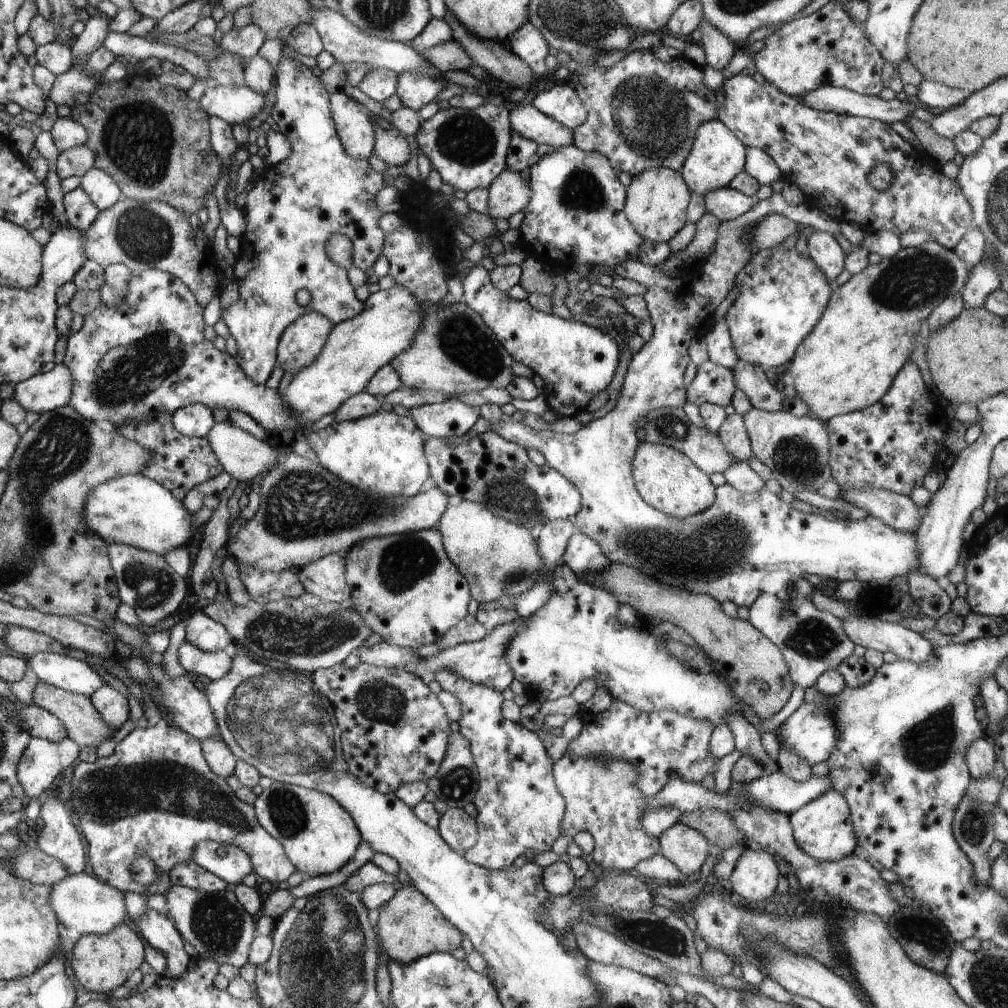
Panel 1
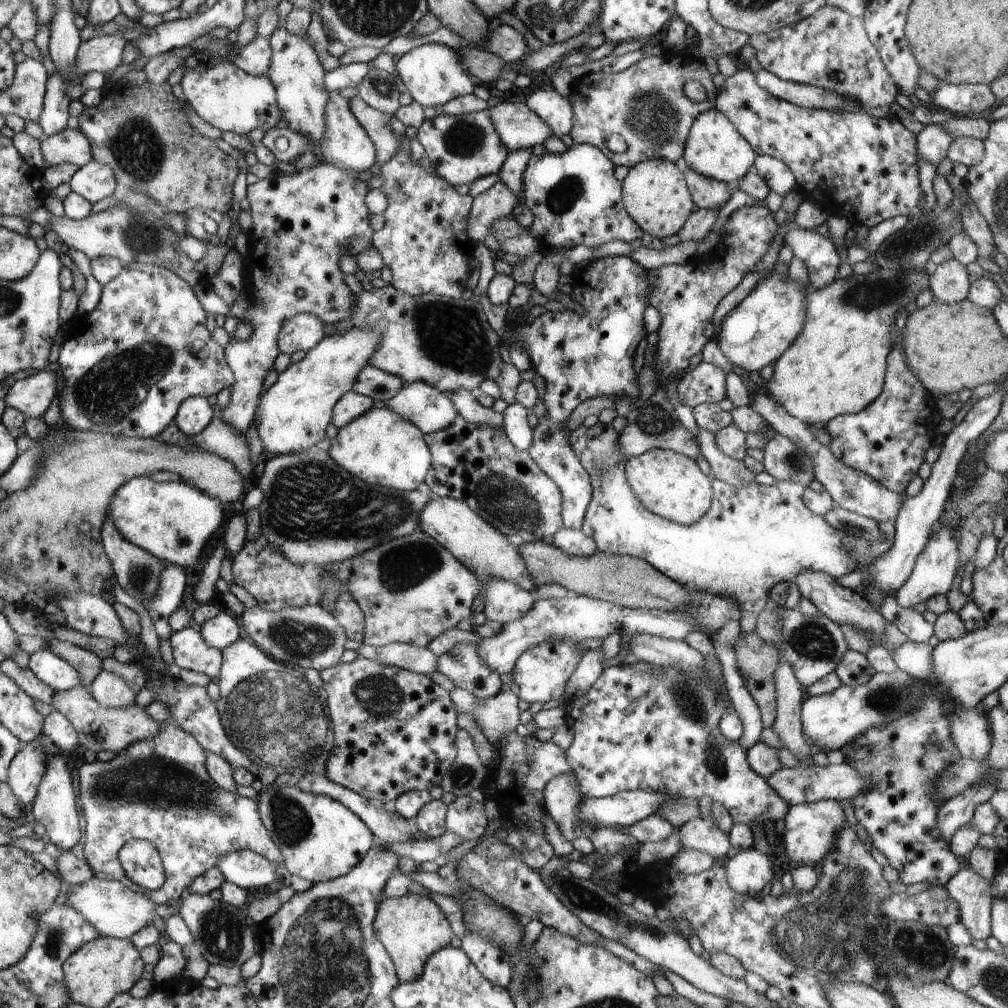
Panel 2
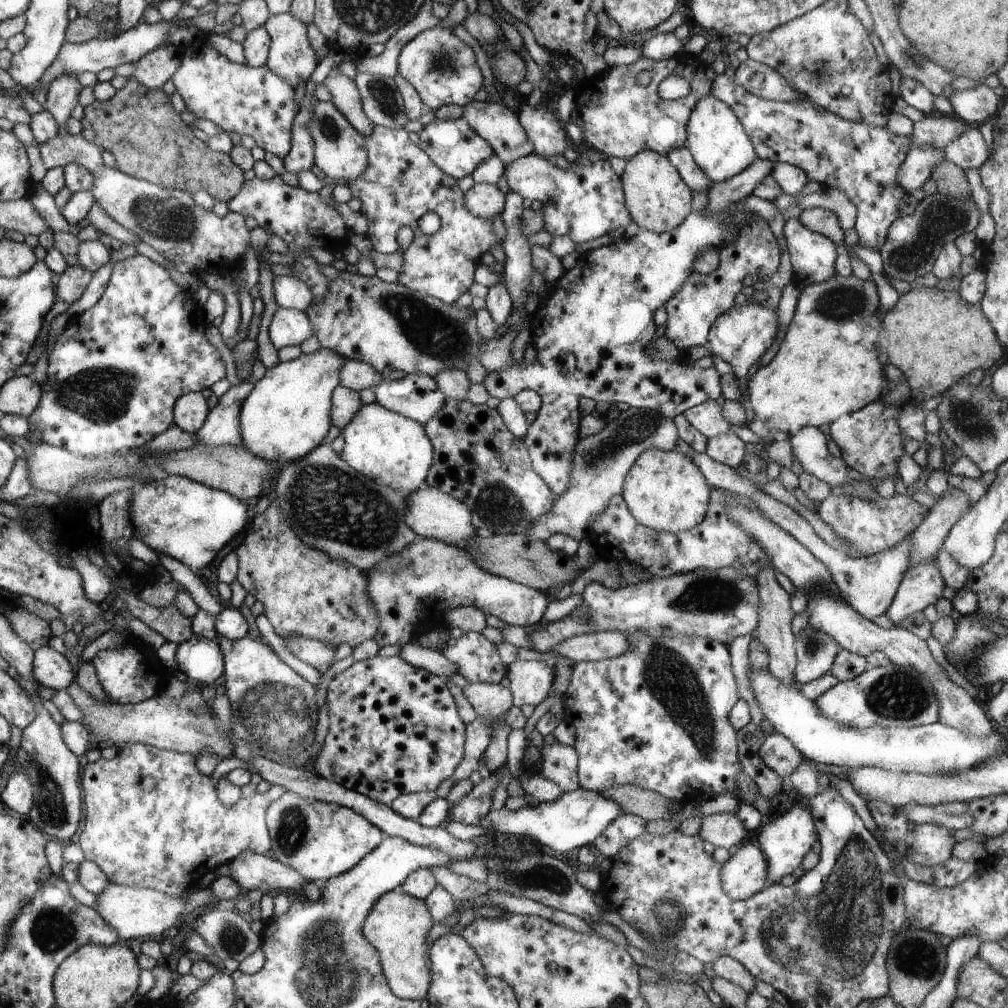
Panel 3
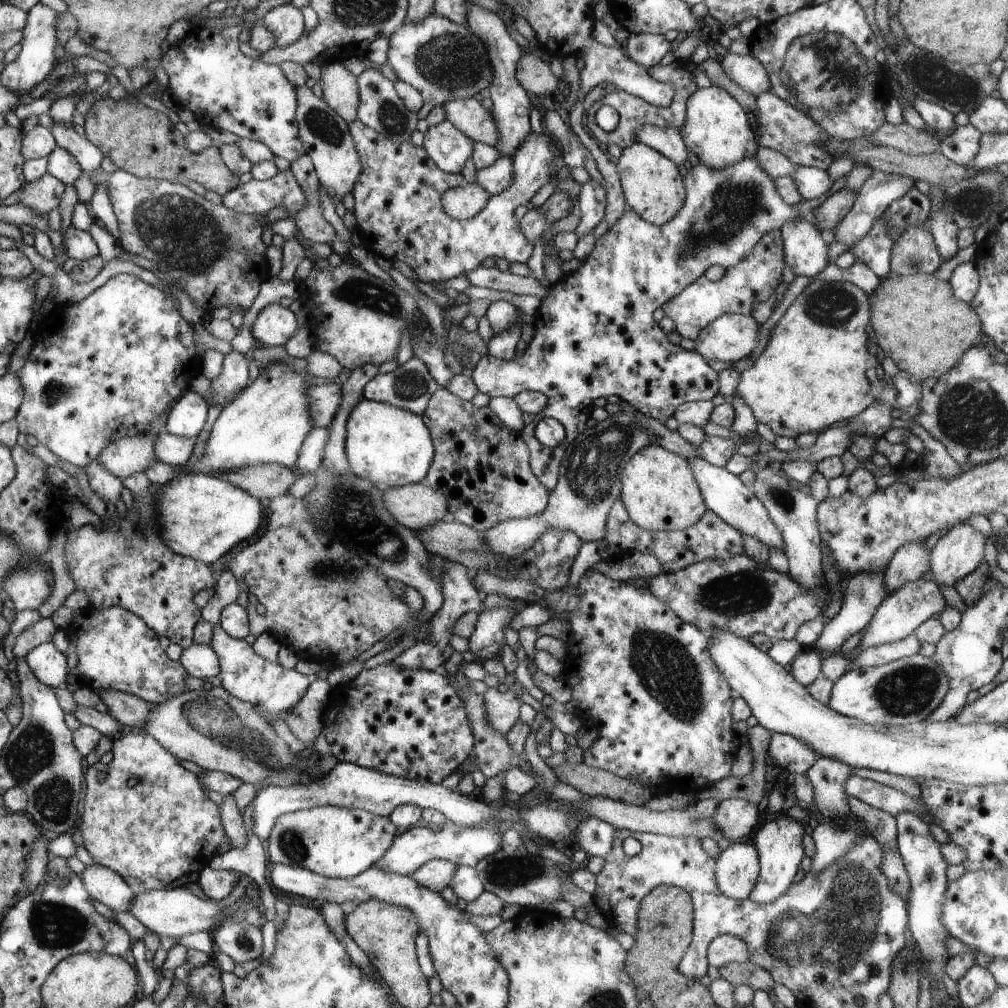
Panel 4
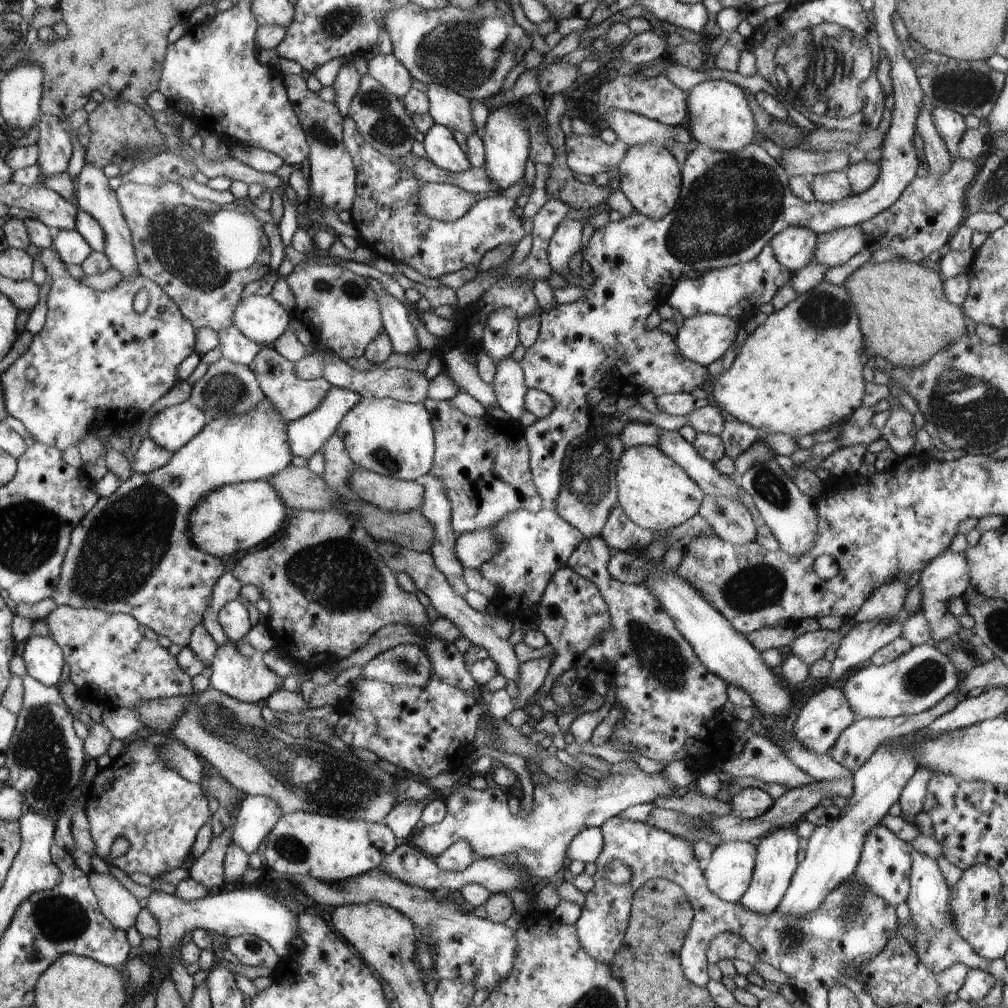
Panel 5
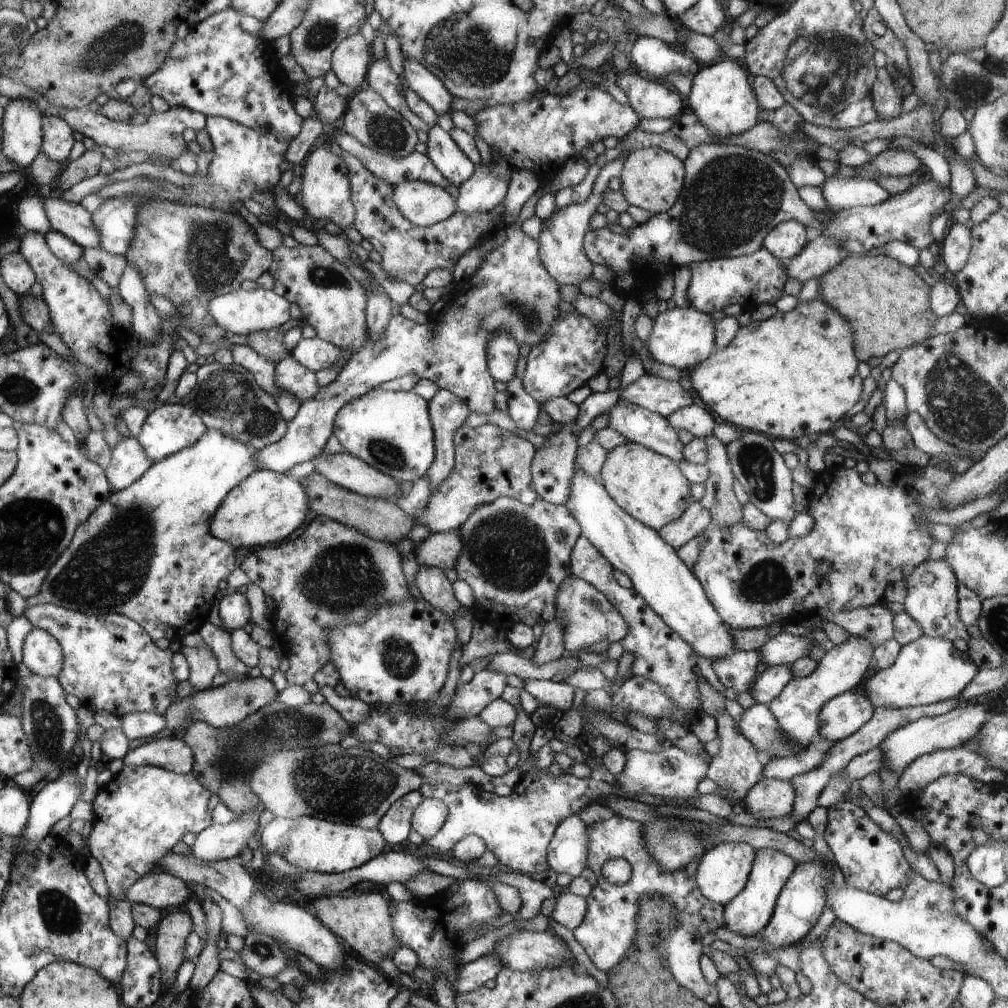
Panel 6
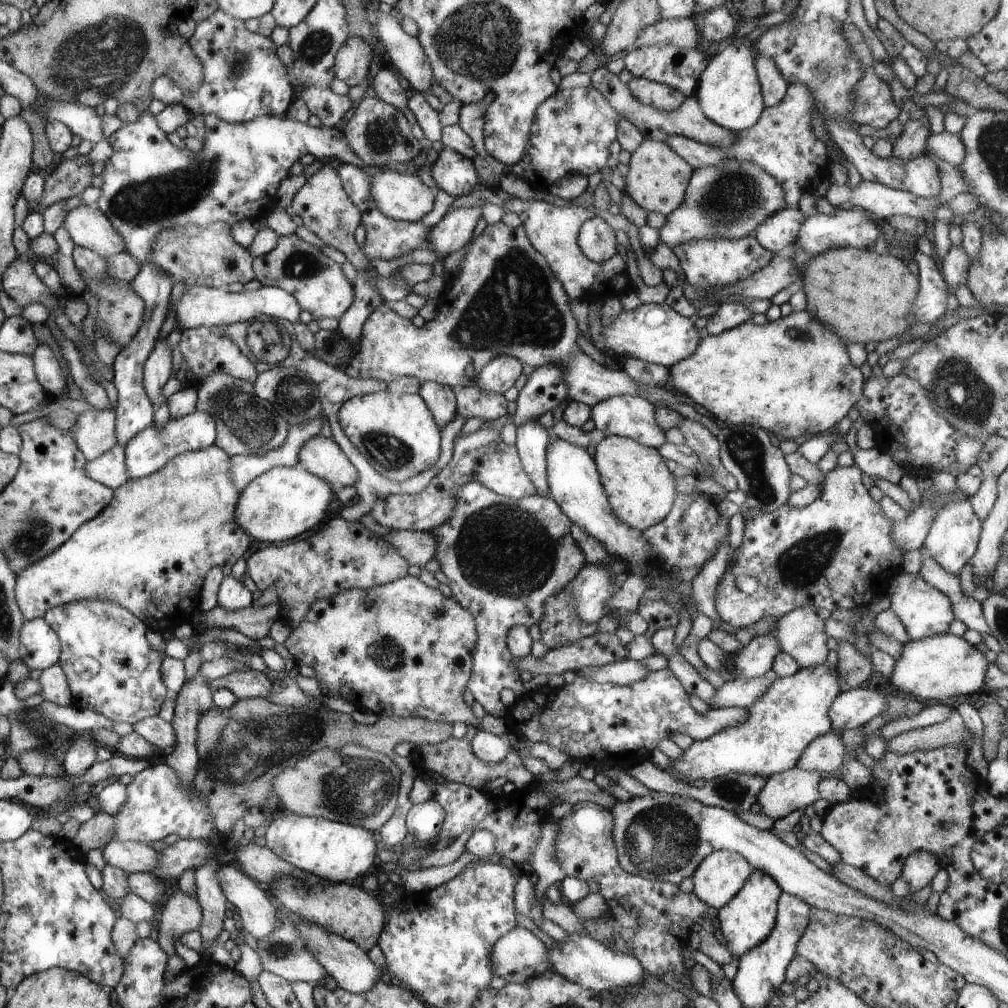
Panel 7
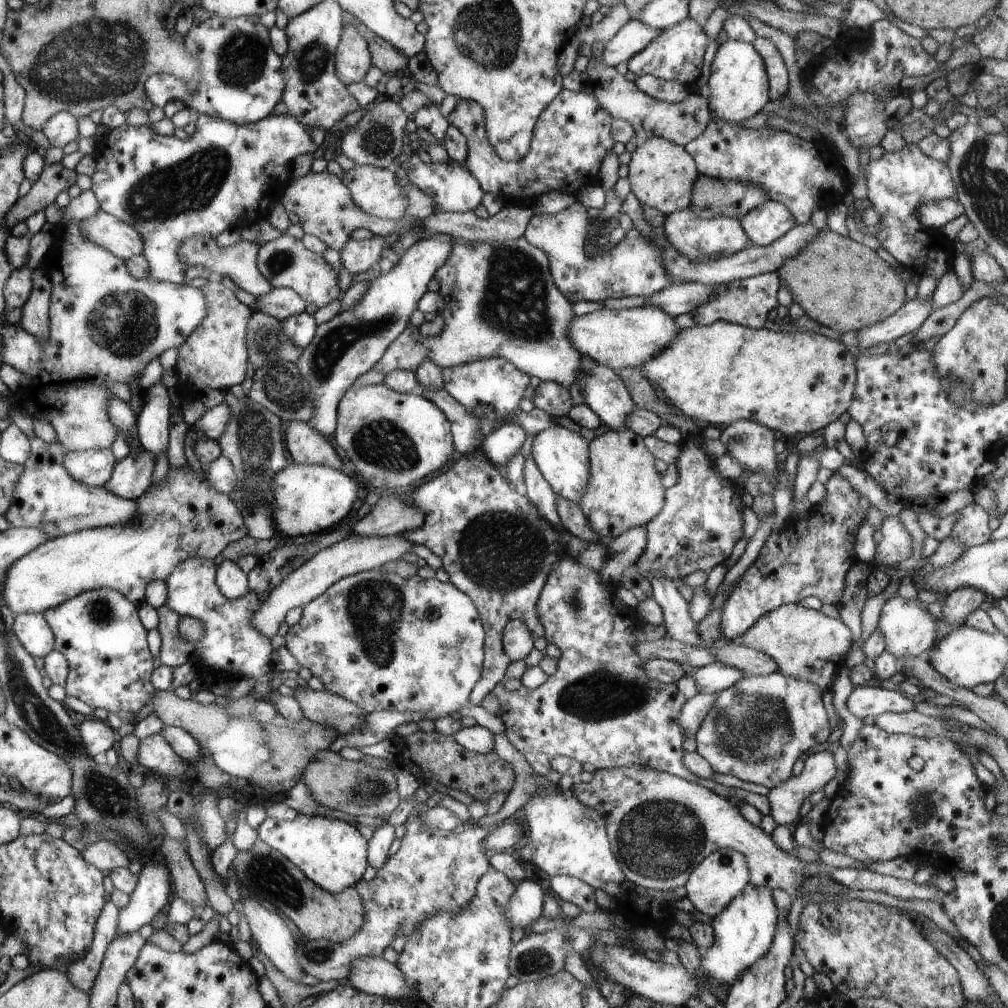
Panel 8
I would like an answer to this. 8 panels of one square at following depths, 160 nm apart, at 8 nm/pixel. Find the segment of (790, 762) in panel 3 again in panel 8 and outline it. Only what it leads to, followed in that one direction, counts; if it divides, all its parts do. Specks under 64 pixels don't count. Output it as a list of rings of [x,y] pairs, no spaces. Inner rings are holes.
[[[876,686],[856,687],[847,700],[850,714],[858,718],[878,716],[882,713],[903,713],[915,711],[915,703],[906,698],[900,690],[888,690]]]

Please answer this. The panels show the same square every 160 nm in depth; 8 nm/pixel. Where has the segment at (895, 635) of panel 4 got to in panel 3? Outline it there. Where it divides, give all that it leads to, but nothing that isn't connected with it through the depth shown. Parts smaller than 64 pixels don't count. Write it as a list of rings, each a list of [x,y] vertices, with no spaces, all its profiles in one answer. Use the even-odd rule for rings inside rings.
[[[936,561],[911,566],[885,614],[895,627],[900,627],[904,618],[923,612],[930,605],[936,605],[942,597],[944,586],[946,584]]]

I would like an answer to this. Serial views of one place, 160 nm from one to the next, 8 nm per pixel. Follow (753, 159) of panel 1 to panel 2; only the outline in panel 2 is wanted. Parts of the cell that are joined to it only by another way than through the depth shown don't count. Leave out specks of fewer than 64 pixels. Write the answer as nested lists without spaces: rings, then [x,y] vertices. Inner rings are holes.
[[[756,155],[753,171],[764,179],[772,192],[776,192],[782,197],[796,189],[797,182],[793,172],[776,157]]]

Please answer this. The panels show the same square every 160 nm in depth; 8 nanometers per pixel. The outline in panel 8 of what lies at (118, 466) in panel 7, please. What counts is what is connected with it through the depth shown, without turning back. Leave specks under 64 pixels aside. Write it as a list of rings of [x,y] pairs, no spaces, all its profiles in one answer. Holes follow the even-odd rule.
[[[88,449],[68,451],[64,464],[79,483],[103,487],[111,478],[116,461],[117,458],[110,449]]]

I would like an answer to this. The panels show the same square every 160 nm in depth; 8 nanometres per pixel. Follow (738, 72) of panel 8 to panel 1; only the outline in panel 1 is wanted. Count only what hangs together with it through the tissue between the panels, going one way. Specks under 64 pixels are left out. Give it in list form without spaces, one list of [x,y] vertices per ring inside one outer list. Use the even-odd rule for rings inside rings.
[[[718,118],[706,121],[697,128],[697,135],[684,164],[678,172],[691,192],[704,197],[713,190],[725,187],[745,165],[745,144],[722,124]]]

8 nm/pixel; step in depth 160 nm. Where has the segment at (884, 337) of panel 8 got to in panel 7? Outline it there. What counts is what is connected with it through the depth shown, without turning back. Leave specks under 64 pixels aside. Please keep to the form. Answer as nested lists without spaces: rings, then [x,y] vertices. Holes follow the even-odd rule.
[[[918,251],[915,261],[919,266],[919,291],[913,308],[915,319],[917,322],[933,324],[946,314],[951,292],[932,257]]]

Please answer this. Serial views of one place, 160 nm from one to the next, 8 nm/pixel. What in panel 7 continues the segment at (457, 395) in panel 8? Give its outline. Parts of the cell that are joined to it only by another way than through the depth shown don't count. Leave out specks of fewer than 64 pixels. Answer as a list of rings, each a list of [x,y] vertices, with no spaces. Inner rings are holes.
[[[498,355],[480,371],[479,383],[492,392],[504,394],[514,386],[518,376],[524,372],[523,362],[512,355]]]

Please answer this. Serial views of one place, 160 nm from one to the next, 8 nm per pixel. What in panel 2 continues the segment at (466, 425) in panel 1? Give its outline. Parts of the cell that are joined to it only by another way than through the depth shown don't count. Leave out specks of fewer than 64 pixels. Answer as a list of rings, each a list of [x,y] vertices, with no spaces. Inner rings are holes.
[[[422,381],[406,384],[386,403],[386,408],[412,421],[424,435],[450,427],[459,416],[459,409],[447,393]]]

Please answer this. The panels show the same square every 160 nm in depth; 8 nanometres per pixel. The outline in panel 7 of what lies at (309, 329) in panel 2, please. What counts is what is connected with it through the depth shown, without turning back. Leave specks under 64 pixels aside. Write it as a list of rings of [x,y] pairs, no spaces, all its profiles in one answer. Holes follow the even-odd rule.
[[[194,286],[194,287],[190,287],[189,289],[186,289],[182,296],[180,297],[180,300],[178,302],[178,304],[176,304],[176,307],[174,309],[170,309],[168,310],[168,312],[170,310],[173,310],[176,312],[176,326],[182,325],[185,326],[185,330],[186,329],[195,329],[198,327],[227,327],[230,324],[236,324],[236,322],[248,322],[248,320],[252,320],[252,318],[256,318],[258,316],[270,316],[270,318],[276,318],[276,320],[288,320],[288,322],[292,322],[295,323],[296,319],[298,319],[298,315],[301,312],[301,308],[299,307],[299,303],[298,301],[295,299],[295,296],[292,296],[292,293],[286,292],[284,289],[278,288],[278,287],[261,287],[259,288],[259,290],[255,290],[255,291],[243,291],[242,293],[232,293],[230,291],[228,291],[227,288],[225,287],[221,287],[221,288],[214,288],[214,287],[198,287],[198,286]]]

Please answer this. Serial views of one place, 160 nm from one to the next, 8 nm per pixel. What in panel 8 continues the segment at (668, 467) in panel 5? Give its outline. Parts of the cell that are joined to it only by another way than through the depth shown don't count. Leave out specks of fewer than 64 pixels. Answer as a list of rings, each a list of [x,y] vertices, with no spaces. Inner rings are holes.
[[[630,429],[623,431],[605,431],[598,434],[589,444],[589,479],[578,506],[587,516],[593,531],[602,539],[610,540],[634,527],[646,527],[663,509],[666,486],[663,477],[655,467],[656,458],[646,448],[644,438]]]

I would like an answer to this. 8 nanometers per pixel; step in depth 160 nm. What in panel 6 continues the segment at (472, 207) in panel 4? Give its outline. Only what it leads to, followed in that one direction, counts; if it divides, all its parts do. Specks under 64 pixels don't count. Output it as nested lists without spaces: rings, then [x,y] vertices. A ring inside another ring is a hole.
[[[406,181],[393,187],[396,204],[418,227],[426,228],[445,221],[457,212],[457,198],[440,185]]]

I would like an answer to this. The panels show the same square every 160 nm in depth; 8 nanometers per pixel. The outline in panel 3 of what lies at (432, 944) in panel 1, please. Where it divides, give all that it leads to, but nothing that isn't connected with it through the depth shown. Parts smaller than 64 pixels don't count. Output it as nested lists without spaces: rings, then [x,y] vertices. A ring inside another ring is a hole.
[[[398,890],[380,896],[371,914],[365,921],[363,933],[366,940],[381,956],[384,973],[396,997],[405,1000],[423,1000],[431,989],[431,975],[428,974],[428,932],[434,920],[424,900],[416,899]]]

